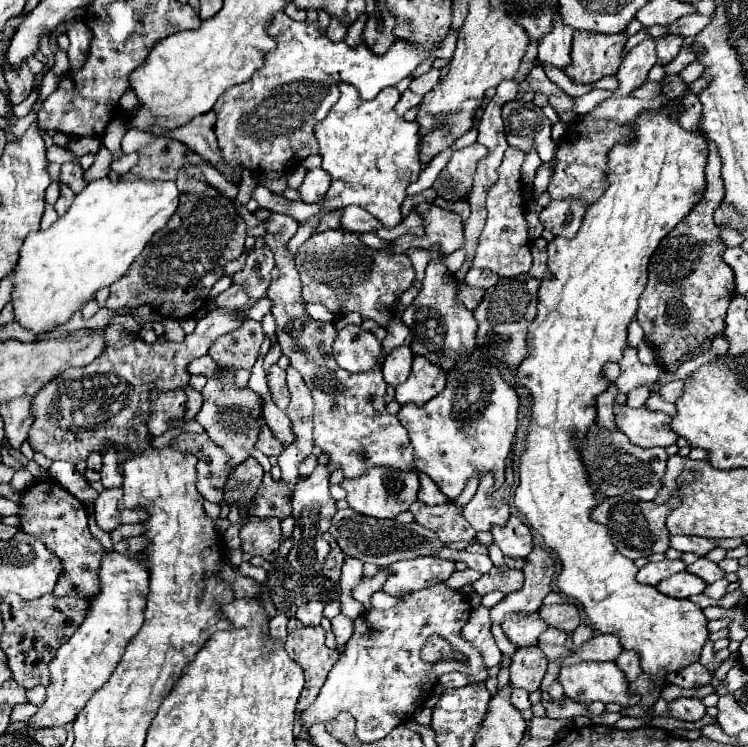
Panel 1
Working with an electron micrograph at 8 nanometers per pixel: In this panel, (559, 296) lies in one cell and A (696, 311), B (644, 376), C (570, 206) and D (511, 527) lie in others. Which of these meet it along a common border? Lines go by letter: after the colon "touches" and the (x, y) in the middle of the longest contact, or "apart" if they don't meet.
A: touches (673, 227)
B: touches (622, 352)
C: touches (576, 232)
D: touches (528, 524)

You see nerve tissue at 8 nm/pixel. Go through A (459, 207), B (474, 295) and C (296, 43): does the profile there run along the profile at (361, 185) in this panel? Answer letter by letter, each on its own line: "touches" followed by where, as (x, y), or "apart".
A: apart
B: apart
C: touches (337, 101)

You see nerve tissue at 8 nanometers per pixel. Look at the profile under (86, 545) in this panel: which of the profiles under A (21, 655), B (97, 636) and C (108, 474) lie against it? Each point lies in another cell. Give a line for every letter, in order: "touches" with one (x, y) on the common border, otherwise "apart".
A: touches (69, 596)
B: touches (98, 575)
C: apart

